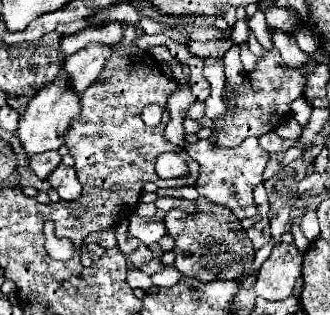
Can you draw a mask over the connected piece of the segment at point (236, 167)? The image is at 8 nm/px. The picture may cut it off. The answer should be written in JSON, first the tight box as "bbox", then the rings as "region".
{"bbox":[184,138,270,220],"region":[[[246,138],[236,148],[218,148],[218,146],[212,146],[210,140],[198,140],[194,144],[186,144],[184,150],[188,152],[190,158],[194,158],[200,164],[200,176],[194,186],[200,196],[204,196],[212,204],[230,208],[230,212],[240,220],[256,214],[252,188],[264,180],[262,172],[270,158],[270,154],[260,148],[256,138]]]}

